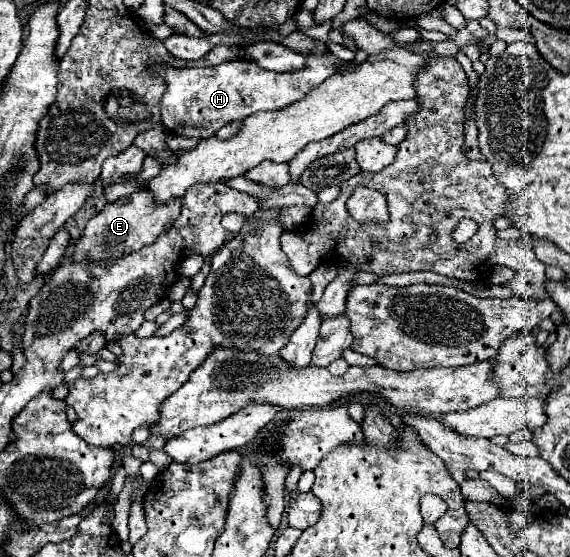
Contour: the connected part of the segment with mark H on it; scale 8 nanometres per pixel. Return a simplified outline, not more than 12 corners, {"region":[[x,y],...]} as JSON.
{"region":[[328,52],[302,70],[242,58],[214,68],[152,64],[162,124],[204,140],[234,120],[302,100],[338,72]]}

